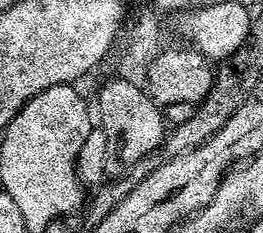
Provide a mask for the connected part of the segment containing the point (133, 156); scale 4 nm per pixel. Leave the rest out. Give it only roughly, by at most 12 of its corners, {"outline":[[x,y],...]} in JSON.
{"outline":[[114,78],[97,92],[110,161],[132,166],[167,135],[144,87]]}

